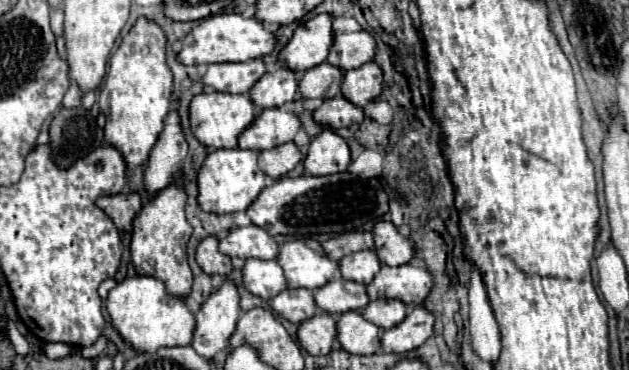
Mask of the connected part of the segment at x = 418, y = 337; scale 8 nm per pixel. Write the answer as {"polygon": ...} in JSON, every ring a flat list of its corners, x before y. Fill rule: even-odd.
{"polygon":[[415,307,415,311,407,315,399,325,383,331,381,349,385,353,407,353,425,343,425,339,431,337,431,333,433,315,423,307]]}

